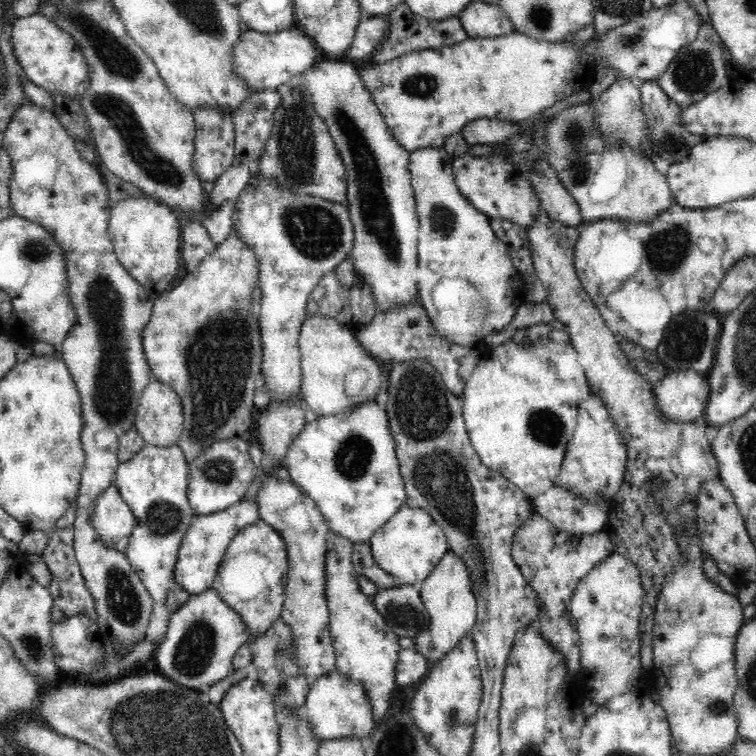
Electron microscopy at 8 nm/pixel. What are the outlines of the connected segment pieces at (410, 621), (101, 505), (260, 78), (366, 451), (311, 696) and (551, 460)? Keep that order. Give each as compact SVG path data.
M419 586L378 588L372 599L376 610L384 617L386 627L393 634L414 638L427 632L430 615L422 602Z
M113 483L96 500L93 524L108 548L125 553L136 517Z
M242 25L243 34L234 46L232 63L234 73L240 75L253 91L274 90L284 83L294 83L295 78L312 68L321 58L310 37L302 32L300 26L275 34L262 34Z
M376 400L350 413L318 417L314 422L304 425L279 465L284 469L284 475L315 502L329 526L329 532L335 532L353 543L368 542L383 524L398 513L406 500L405 483L396 455L396 441L390 432L389 422L388 413L380 410Z
M338 669L319 676L310 685L304 710L308 724L312 727L318 740L352 737L364 740L374 730L374 724L376 724L370 699L368 699L362 684L354 683Z
M544 339L538 340L536 343L532 343L530 345L517 344L514 341L500 344L499 346L492 348L489 355L481 357L478 364L474 367L474 370L471 372L470 378L466 381L466 385L463 390L463 420L465 422L468 436L470 436L471 446L474 450L476 450L477 454L480 454L479 457L481 458L484 466L487 466L490 470L505 476L508 480L518 486L518 488L520 488L527 497L533 500L536 496L540 496L540 494L546 492L548 488L552 488L554 484L554 477L558 474L558 472L560 472L568 442L570 442L570 438L572 438L572 433L574 432L577 424L578 406L580 406L580 402L586 401L590 391L591 389L585 370L579 363L577 352L570 342L549 342Z

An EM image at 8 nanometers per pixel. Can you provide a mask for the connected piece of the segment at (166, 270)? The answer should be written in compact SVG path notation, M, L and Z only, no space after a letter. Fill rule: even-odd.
M128 197L118 201L111 207L111 214L108 222L108 235L112 239L115 255L119 263L128 271L128 274L138 282L139 286L151 296L152 300L157 299L163 292L168 290L168 284L176 278L181 256L181 219L176 215L170 206L148 197Z

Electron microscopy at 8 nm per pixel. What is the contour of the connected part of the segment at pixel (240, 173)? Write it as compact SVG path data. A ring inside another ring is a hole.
M238 162L216 178L213 191L208 194L209 206L215 208L227 200L236 203L247 187L247 182L252 179L252 169L253 167Z

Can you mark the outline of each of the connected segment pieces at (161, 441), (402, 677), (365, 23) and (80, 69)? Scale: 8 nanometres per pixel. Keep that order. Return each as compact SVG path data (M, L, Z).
M152 378L142 392L135 427L147 445L177 445L183 430L182 400L168 384Z
M399 648L395 668L395 681L398 687L418 682L427 675L429 669L430 664L415 648Z
M362 15L362 20L357 24L354 42L348 50L348 59L358 59L371 56L378 46L385 40L389 30L385 16Z
M38 13L16 19L8 30L12 36L15 57L29 80L50 94L66 93L76 95L81 100L89 87L89 70L84 55L70 35Z

